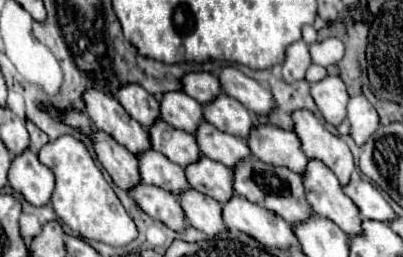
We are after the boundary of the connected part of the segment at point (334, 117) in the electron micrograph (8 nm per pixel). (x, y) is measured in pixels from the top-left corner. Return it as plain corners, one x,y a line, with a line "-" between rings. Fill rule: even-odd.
325,76
323,80
311,84
311,96
313,96
319,112
323,114
323,118
329,124
339,126
347,114
345,108
347,108
347,100
349,100
345,82
339,76

